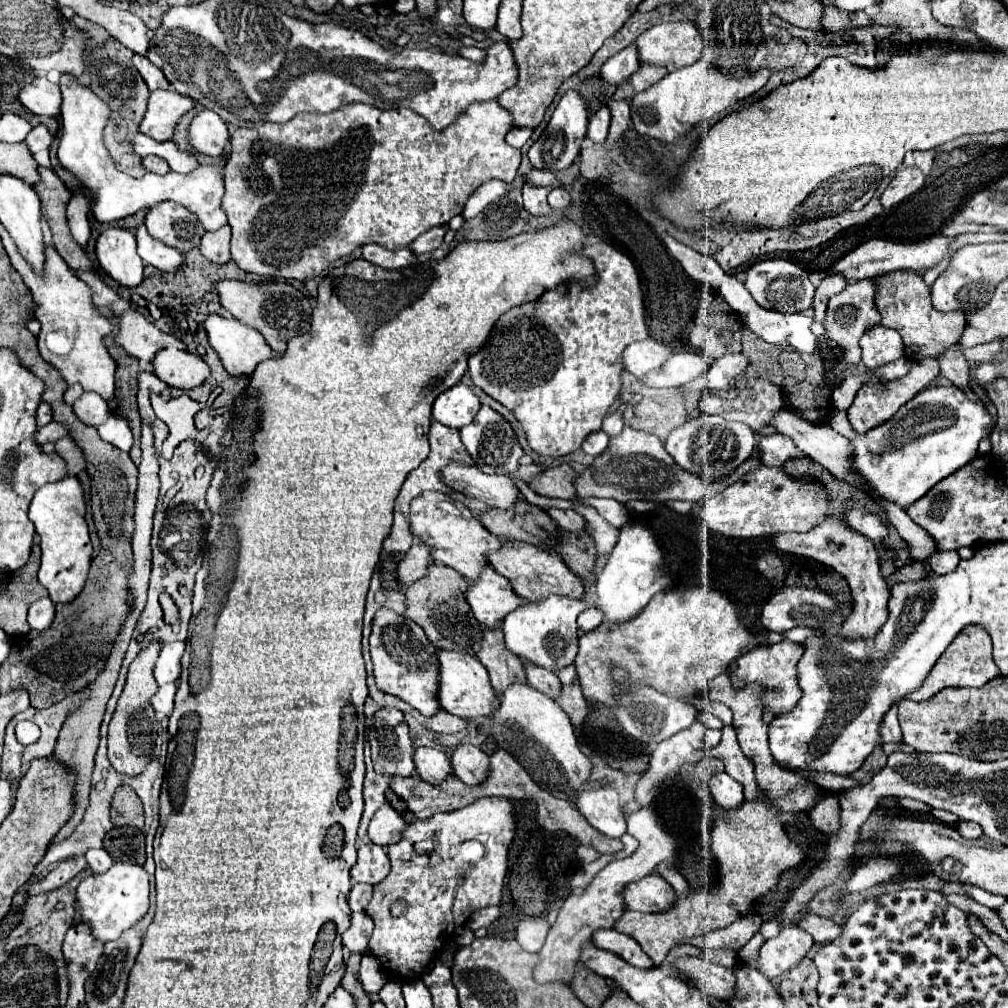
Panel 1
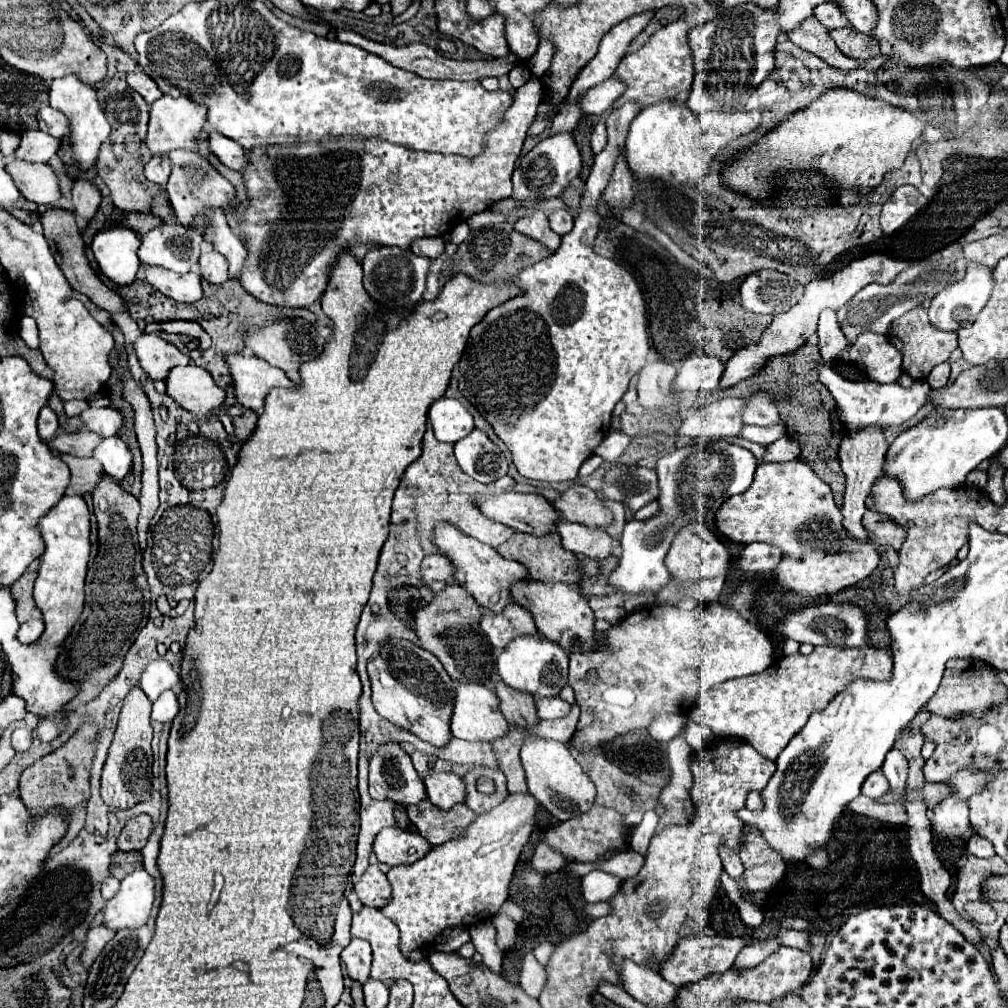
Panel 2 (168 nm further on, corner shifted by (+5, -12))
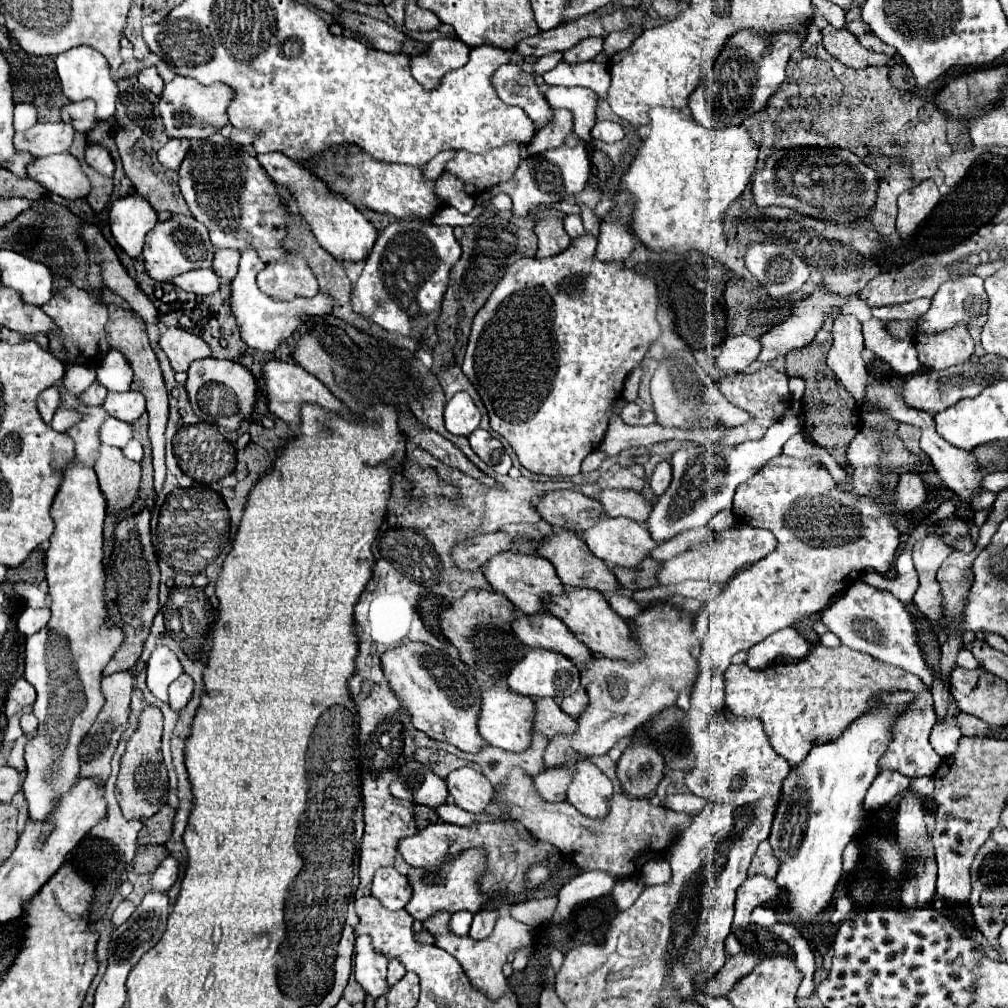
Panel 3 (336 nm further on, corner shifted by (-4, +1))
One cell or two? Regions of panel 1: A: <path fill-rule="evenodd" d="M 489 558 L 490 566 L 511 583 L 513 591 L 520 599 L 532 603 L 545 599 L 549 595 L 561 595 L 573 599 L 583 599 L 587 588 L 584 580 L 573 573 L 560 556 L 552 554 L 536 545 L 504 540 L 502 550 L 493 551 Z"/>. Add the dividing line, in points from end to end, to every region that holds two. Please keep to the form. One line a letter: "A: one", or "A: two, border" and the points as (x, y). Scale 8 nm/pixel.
A: one

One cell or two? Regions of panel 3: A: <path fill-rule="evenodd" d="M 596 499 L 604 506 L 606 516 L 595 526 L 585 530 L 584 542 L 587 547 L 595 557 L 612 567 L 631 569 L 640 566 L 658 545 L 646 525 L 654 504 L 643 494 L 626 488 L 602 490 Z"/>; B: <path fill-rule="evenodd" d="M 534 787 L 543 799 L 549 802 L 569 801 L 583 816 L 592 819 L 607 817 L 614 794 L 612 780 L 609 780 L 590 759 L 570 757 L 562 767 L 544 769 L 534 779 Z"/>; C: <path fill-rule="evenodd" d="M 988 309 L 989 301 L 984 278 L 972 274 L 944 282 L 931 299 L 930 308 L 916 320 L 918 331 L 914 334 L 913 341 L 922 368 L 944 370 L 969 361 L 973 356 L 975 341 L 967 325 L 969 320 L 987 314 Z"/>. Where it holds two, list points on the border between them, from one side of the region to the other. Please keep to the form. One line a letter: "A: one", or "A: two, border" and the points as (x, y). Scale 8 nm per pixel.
A: two, border (606, 516), (622, 516), (645, 523)
B: two, border (562, 767), (569, 766), (573, 770), (572, 780), (567, 787), (566, 800)
C: two, border (966, 325), (959, 323), (937, 333), (917, 332)

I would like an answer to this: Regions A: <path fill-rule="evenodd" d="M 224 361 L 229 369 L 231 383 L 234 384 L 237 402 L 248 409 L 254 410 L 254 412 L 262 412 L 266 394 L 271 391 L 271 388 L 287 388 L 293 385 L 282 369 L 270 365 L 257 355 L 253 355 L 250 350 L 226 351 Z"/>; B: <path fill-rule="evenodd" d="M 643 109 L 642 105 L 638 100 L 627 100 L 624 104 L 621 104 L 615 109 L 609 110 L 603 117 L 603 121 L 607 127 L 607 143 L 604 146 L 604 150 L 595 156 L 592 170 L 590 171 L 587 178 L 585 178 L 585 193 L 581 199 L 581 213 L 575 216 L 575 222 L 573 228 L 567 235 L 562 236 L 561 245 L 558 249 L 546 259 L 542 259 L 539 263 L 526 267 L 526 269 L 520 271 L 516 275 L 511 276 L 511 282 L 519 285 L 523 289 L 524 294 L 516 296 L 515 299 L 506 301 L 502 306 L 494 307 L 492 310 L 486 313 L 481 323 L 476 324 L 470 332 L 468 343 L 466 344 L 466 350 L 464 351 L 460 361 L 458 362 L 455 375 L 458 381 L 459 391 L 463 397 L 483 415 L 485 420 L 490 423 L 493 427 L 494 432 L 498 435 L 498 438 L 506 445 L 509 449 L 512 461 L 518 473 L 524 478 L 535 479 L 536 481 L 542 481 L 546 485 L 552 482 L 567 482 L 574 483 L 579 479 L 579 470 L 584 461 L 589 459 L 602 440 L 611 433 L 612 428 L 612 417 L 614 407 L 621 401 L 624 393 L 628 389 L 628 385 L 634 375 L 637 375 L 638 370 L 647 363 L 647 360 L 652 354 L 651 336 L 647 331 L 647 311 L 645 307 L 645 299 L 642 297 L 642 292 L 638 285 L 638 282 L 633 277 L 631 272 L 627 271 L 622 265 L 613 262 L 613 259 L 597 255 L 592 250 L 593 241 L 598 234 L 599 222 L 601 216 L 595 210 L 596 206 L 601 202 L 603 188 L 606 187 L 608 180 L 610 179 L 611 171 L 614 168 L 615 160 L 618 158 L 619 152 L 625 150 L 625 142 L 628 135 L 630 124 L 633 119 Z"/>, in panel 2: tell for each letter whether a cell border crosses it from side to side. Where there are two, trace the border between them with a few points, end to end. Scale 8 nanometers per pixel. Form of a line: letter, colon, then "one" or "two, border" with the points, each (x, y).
A: one
B: one

